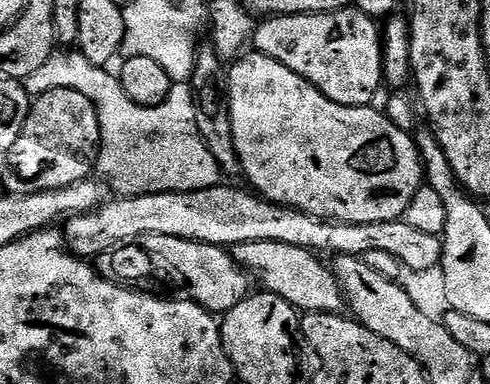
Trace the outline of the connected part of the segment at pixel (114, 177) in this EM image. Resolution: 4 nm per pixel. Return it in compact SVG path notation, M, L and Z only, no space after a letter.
M56 50L49 58L49 62L45 62L45 66L40 66L35 73L29 74L25 87L28 96L32 98L39 95L41 86L58 86L77 90L77 94L85 94L85 98L95 103L95 108L99 111L99 125L101 126L97 172L112 193L119 196L140 196L150 192L188 192L214 188L220 183L219 163L213 158L213 154L209 154L205 142L197 132L195 98L190 83L172 83L171 93L164 104L143 108L128 98L118 75L114 71L109 71L111 70L106 67L99 67L87 61L79 50Z

